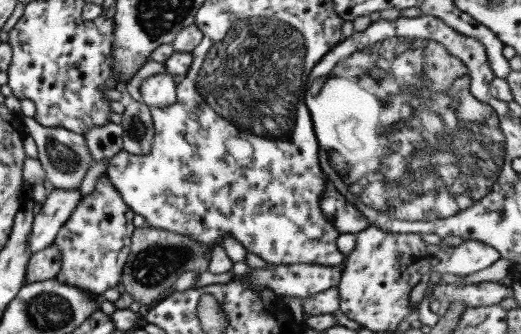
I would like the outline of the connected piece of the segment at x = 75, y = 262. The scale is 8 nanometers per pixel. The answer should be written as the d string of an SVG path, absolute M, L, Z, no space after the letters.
M101 173L91 193L81 197L53 240L52 245L57 247L61 257L59 272L53 277L55 281L75 287L100 303L103 291L119 283L123 263L129 255L130 237L134 231L133 216L105 173Z

